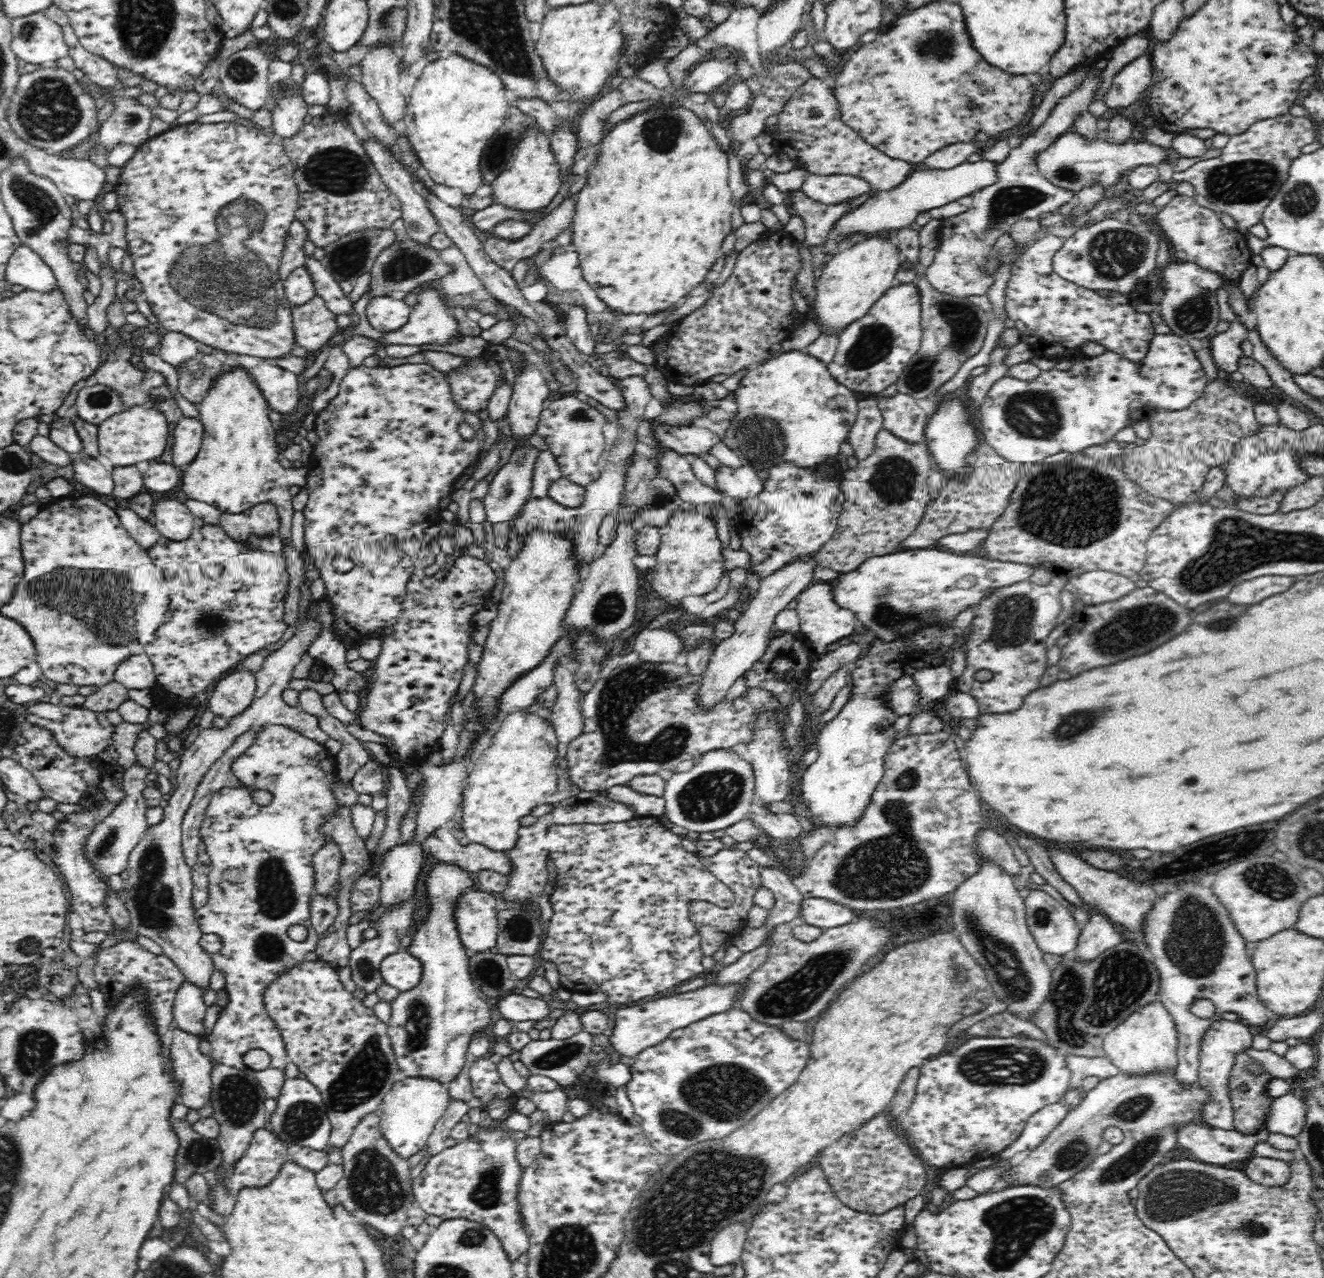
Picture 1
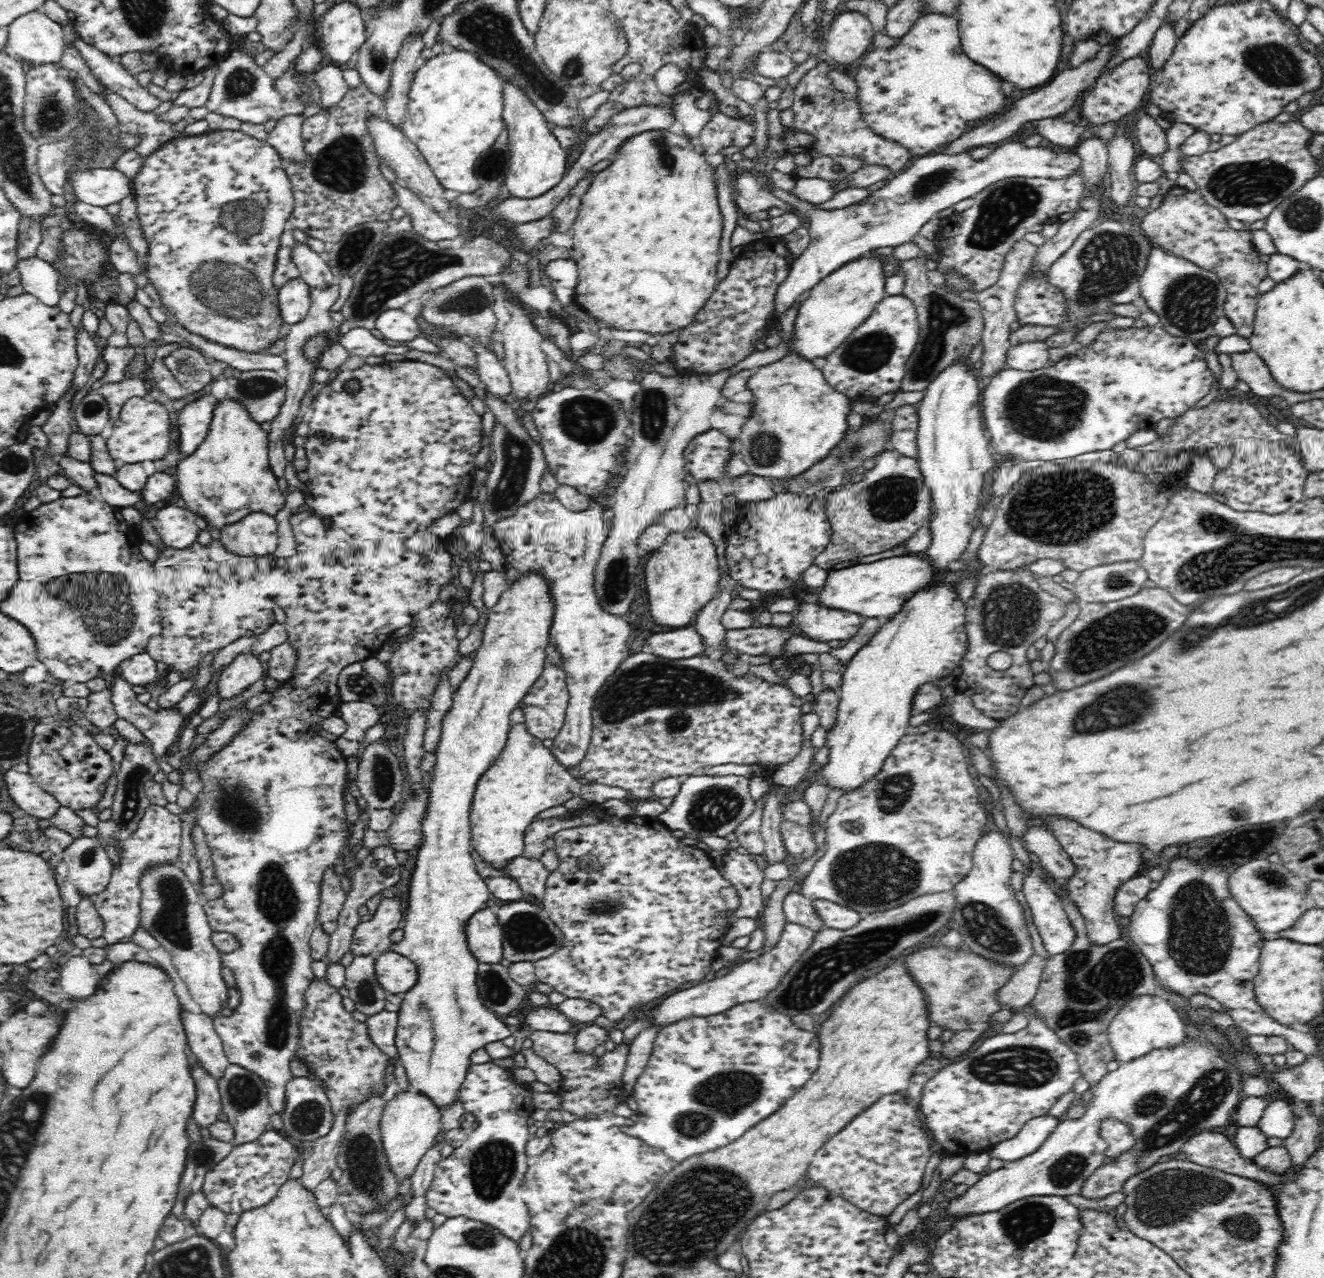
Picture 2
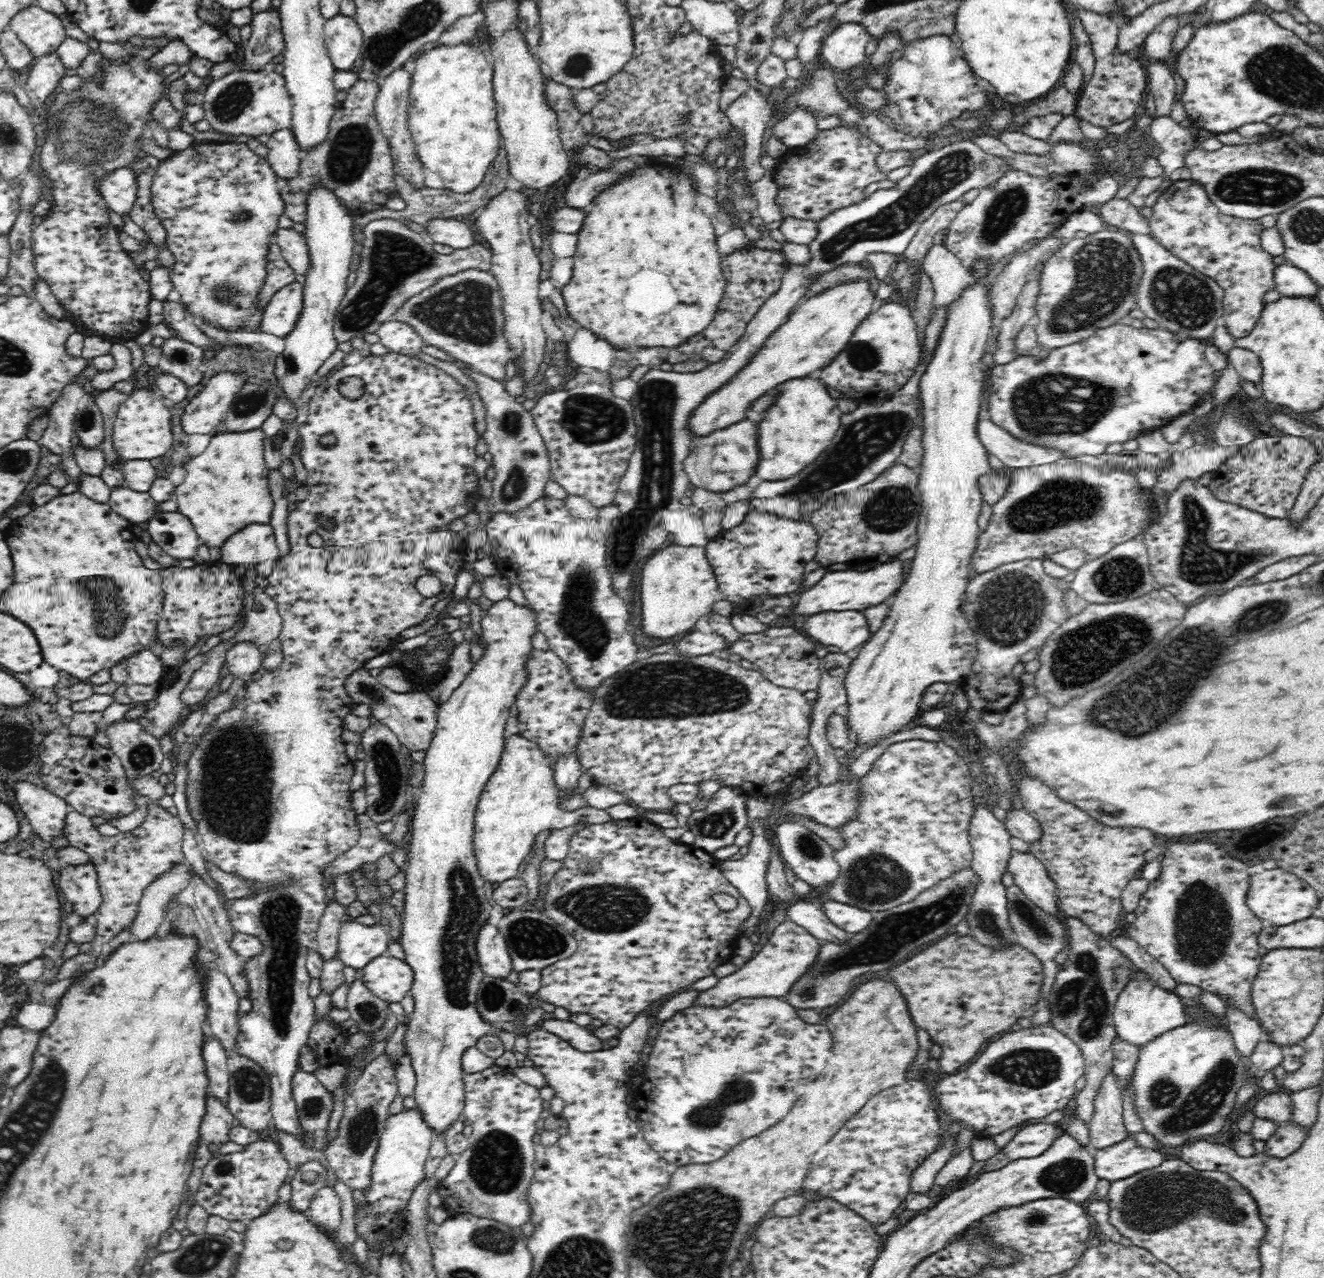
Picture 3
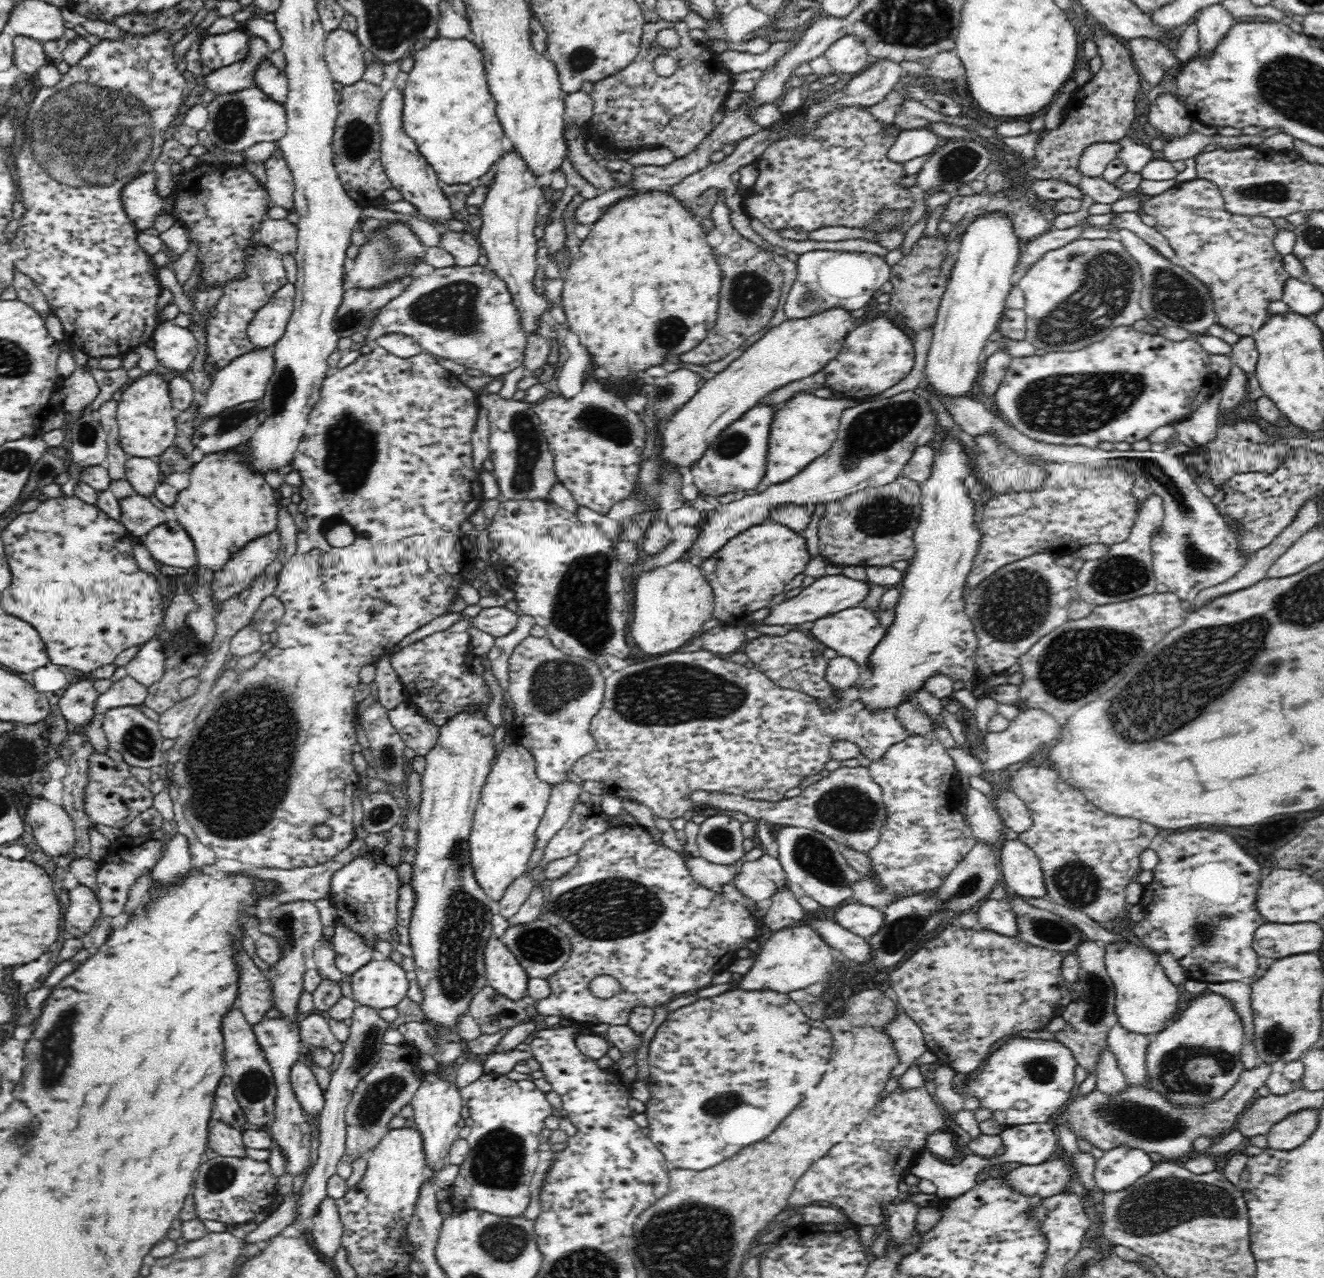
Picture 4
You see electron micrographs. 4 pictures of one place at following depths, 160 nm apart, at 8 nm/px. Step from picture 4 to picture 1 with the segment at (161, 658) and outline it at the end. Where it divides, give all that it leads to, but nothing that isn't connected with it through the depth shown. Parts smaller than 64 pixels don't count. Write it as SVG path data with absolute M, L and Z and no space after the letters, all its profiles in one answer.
M145 652L131 656L115 672L115 681L131 690L152 689L155 678L154 665Z

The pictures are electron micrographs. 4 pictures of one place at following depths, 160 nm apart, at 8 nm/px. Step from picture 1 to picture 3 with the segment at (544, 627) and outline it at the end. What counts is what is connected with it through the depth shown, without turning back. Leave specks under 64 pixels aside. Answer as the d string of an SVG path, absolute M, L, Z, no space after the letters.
M509 598L493 602L487 614L481 620L481 636L485 640L484 652L482 657L473 664L473 668L466 674L465 680L454 690L450 699L444 704L439 705L437 711L437 726L433 738L431 739L430 747L426 750L424 762L425 776L422 785L422 791L416 802L414 817L411 818L412 829L411 839L409 840L409 849L407 849L407 864L405 866L404 880L404 909L402 912L402 930L399 942L402 945L403 951L406 954L405 962L413 968L413 983L411 986L412 998L414 1000L414 1011L409 1015L408 1024L403 1039L405 1054L410 1057L411 1065L416 1077L416 1085L413 1097L417 1102L417 1107L421 1110L424 1120L433 1128L434 1131L440 1133L449 1128L454 1120L458 1119L464 1108L465 1098L465 1082L463 1081L462 1055L466 1049L476 1047L477 1040L485 1036L498 1037L504 1044L505 1050L512 1050L514 1046L514 1038L516 1034L512 1031L507 1031L500 1024L490 1024L486 1022L482 1015L477 1011L477 991L484 976L484 972L479 964L479 959L476 952L476 938L478 938L478 930L482 928L482 924L487 922L490 912L492 912L492 904L488 901L486 895L486 882L480 874L477 867L477 858L473 849L474 836L474 820L475 812L482 790L489 778L494 774L496 768L500 764L500 760L505 748L504 729L510 717L510 708L515 704L520 690L526 686L528 682L527 662L529 654L532 652L532 637L538 632L537 614L535 610L528 605L520 605L514 603Z

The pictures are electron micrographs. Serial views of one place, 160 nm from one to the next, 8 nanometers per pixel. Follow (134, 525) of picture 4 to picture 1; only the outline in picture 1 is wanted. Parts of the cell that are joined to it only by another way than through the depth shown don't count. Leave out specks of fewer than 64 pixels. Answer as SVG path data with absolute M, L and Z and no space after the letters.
M93 456L70 460L74 477L72 481L92 489L95 493L110 496L114 490L111 473Z

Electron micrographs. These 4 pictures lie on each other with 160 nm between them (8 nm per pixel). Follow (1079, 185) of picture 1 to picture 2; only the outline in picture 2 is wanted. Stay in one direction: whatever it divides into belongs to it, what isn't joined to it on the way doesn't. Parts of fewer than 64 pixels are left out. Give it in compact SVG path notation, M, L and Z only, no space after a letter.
M1011 141L996 148L985 158L975 160L968 151L957 155L934 152L913 158L907 169L861 202L840 210L819 210L810 203L796 202L795 207L810 217L811 242L791 264L787 280L777 290L775 318L790 308L806 290L820 283L848 262L866 256L876 248L898 247L911 242L932 218L956 203L973 198L995 182L1007 178L1064 178L1081 168L1081 156L1073 149L1054 150L1048 146L1026 147Z

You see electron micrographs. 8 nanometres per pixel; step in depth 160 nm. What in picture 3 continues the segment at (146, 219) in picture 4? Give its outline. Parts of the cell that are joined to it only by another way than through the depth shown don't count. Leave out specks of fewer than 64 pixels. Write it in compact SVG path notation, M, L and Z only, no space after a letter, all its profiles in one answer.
M130 167L116 168L98 178L94 185L110 211L120 216L129 216L137 198L136 179Z

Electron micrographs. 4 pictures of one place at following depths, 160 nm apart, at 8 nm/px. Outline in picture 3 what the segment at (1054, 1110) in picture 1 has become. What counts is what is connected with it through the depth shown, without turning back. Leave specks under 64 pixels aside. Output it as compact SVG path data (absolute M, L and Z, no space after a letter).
M1034 1123L1024 1126L999 1149L1010 1161L1038 1157L1062 1132L1058 1125Z

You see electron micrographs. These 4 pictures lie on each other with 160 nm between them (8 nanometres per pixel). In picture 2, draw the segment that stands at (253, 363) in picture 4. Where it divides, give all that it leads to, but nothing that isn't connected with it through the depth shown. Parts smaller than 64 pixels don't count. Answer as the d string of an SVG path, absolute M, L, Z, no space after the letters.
M204 395L178 412L180 454L190 456L202 444L208 434L216 402L218 399L213 395Z

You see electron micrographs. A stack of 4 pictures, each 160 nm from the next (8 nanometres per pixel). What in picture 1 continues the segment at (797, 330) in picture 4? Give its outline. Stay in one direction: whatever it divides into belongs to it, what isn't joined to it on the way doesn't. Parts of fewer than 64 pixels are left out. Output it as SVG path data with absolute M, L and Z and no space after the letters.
M880 235L866 237L863 242L846 250L839 250L827 259L820 280L815 284L815 304L811 307L818 316L821 330L838 330L840 334L846 326L860 320L892 288L894 276L904 264L898 245L891 242L894 239Z

